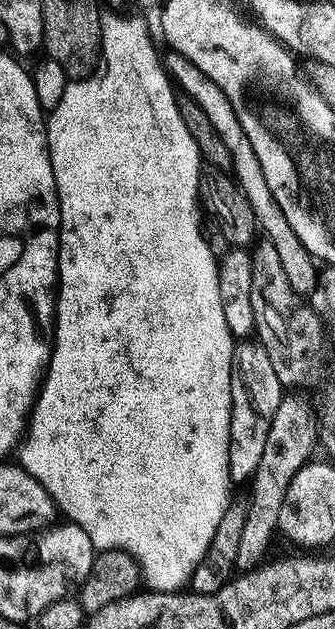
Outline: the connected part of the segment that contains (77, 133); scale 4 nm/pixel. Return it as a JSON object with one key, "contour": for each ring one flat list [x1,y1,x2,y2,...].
{"contour":[[119,16,116,22,104,21,101,26,99,35,99,61,94,71,84,77,68,81,65,88,65,96,61,96,61,104,53,108,46,115,45,125,47,127,47,151,49,160,53,164,53,176,55,177,55,191,59,197,59,259,57,273,57,289,55,292,55,307,53,317,53,341,51,344,51,358,47,362,47,369,44,373,42,383,39,387,39,393,35,396,35,404,31,407,31,413,28,417,25,427,25,433,17,447,18,465,53,500,59,505,60,511,64,515,68,514,70,521,74,525,85,528,85,533,89,540,93,540,96,551,100,550,123,550,131,554,139,562,141,578,144,583,152,590,169,590,179,592,191,579,191,572,196,566,202,563,207,554,209,544,213,540,213,532,217,532,217,524,221,524,221,516,225,516,229,505,229,488,232,489,232,480,229,476,229,420,231,419,231,375,235,364,235,351,237,349,236,339,229,332,225,324,225,312,221,309,221,288,219,287,219,262,209,252,207,237,203,234,204,223,199,222,201,215,201,203,199,200,199,180,201,177,201,159,197,144,193,144,193,136,189,136,189,128,185,128,185,120,181,120,179,111,180,99,175,98,177,95,176,87,168,78,165,68,161,63,159,52,155,52,155,46,151,43,151,30,147,27,146,17,143,16]]}

